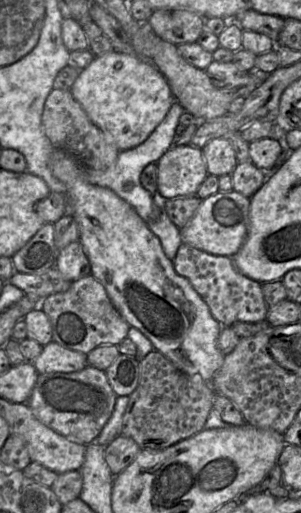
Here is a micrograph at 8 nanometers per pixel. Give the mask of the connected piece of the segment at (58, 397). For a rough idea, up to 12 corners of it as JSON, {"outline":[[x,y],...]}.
{"outline":[[106,372],[39,374],[27,404],[55,432],[96,441],[117,395]]}

